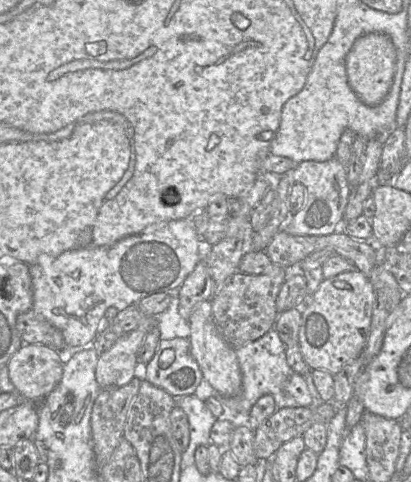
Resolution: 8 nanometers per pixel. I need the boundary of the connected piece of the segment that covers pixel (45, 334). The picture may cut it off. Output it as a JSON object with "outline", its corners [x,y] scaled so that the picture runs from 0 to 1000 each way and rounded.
{"outline":[[[80,643],[41,656],[39,683],[56,714],[109,716],[141,730],[163,720],[151,689]]]}

